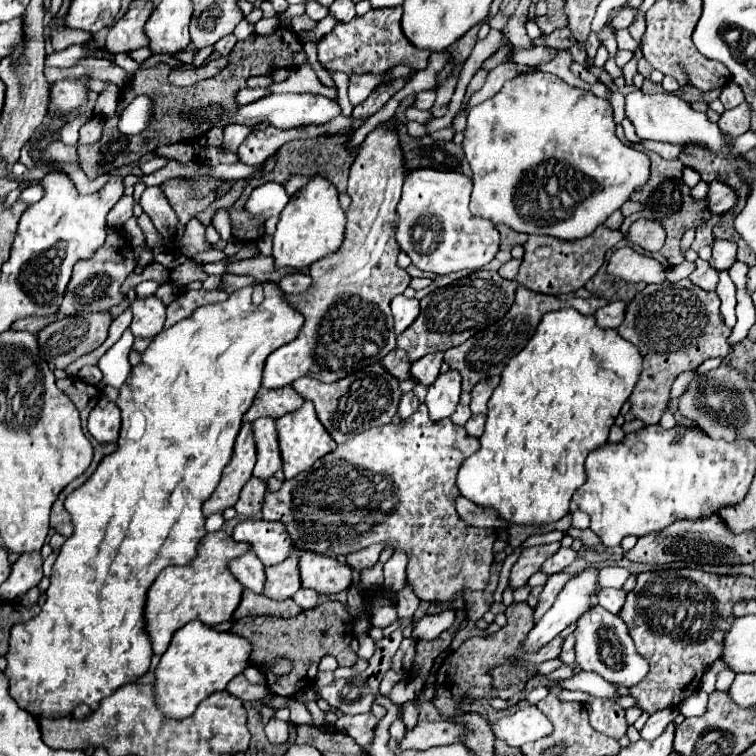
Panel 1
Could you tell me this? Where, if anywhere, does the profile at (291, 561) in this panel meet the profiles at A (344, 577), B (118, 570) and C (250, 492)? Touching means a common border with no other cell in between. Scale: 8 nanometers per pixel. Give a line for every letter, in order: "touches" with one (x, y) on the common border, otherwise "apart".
A: touches (298, 569)
B: apart
C: apart

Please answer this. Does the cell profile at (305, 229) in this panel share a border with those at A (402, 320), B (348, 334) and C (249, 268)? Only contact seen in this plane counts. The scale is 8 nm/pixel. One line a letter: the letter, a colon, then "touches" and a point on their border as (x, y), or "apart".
A: apart
B: touches (338, 248)
C: touches (282, 267)

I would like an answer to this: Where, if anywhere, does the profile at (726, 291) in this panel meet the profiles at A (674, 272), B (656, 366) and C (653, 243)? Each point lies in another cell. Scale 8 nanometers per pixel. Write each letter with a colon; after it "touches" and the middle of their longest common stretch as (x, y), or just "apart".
A: apart
B: touches (719, 311)
C: apart

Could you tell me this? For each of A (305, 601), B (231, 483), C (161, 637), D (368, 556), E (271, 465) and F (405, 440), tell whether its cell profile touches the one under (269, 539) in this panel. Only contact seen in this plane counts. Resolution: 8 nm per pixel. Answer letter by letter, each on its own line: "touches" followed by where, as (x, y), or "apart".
A: apart
B: apart
C: touches (240, 541)
D: apart
E: apart
F: touches (285, 530)

